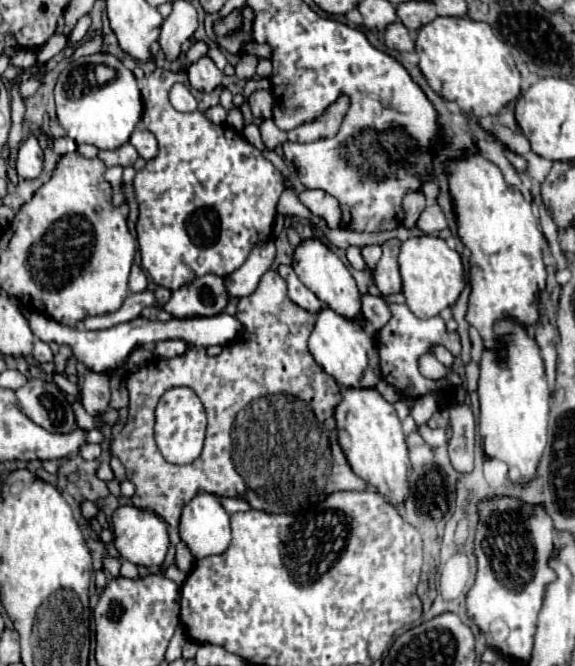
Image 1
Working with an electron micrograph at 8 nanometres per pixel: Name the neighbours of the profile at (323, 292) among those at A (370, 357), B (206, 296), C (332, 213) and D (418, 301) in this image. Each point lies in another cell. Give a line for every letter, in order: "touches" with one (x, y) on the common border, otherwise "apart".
A: touches (340, 313)
B: apart
C: apart
D: apart

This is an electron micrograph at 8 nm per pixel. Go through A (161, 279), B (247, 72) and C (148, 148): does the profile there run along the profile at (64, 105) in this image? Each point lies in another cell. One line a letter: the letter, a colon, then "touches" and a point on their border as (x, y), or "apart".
A: touches (142, 104)
B: apart
C: touches (131, 133)

